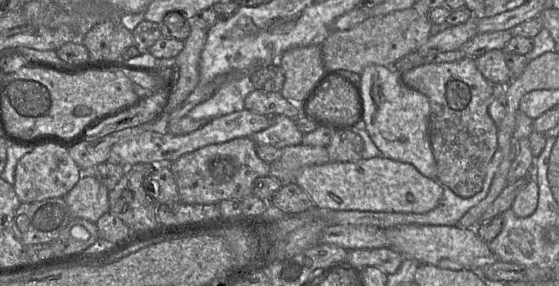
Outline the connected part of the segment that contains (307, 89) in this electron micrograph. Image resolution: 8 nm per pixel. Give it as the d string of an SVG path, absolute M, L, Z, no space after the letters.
M320 45L290 48L279 57L277 63L284 73L281 95L299 105L327 73Z

